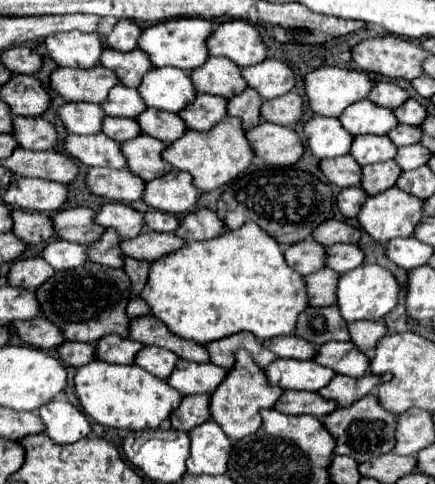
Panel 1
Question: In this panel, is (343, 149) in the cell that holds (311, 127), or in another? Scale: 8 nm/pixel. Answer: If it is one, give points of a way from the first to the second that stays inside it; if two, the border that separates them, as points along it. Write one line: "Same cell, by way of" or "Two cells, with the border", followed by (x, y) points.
Same cell, by way of (326, 135), (342, 148)

